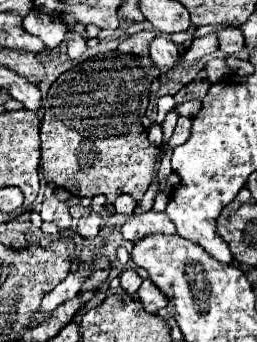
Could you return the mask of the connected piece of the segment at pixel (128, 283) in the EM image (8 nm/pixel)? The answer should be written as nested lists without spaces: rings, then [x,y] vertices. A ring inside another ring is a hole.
[[[125,270],[121,276],[119,276],[119,280],[121,280],[121,286],[123,286],[123,290],[127,290],[131,296],[135,296],[137,294],[137,290],[139,290],[139,286],[141,286],[141,276],[135,272],[135,270]]]

